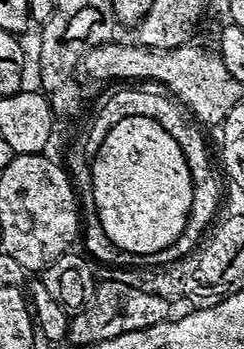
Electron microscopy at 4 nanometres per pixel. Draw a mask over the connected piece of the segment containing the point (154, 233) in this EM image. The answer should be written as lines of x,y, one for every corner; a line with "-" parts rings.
128,117
109,129
109,133
101,135
97,143
95,159
91,162
91,172
93,173
93,197
97,205
97,213
101,217
101,229
105,229
105,237
109,237
109,241
113,241
113,245
117,245
122,251
128,251
131,255
152,255
169,245
173,245
173,241
177,241
177,237
181,237
193,201
191,174
189,173
189,165
181,153
181,145
177,141
173,141
173,137
169,137
169,133
165,133
165,129
161,129
161,125
157,125
155,119

